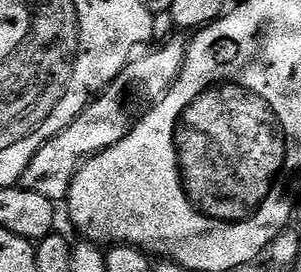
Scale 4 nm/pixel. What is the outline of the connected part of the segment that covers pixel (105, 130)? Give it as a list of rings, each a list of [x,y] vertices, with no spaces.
[[[185,39],[170,40],[163,48],[158,48],[155,52],[143,51],[141,55],[131,60],[122,75],[109,85],[106,91],[93,97],[84,111],[69,126],[60,130],[60,134],[56,134],[48,142],[44,142],[40,150],[36,150],[32,162],[28,162],[28,170],[24,170],[20,187],[24,190],[33,190],[34,193],[55,202],[65,201],[70,194],[72,178],[78,172],[83,160],[87,156],[94,156],[111,148],[113,144],[120,142],[120,138],[130,133],[132,119],[130,120],[130,112],[125,104],[126,87],[143,92],[148,98],[147,101],[161,100],[165,92],[176,82],[184,66],[186,45]]]

